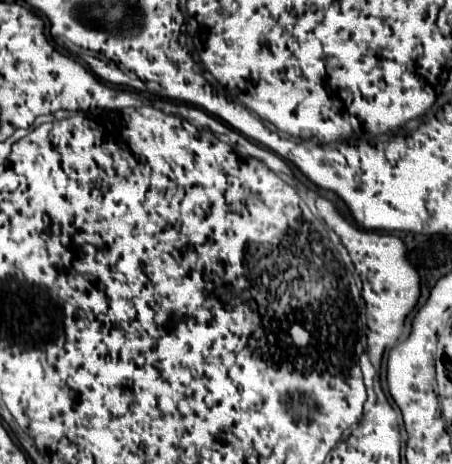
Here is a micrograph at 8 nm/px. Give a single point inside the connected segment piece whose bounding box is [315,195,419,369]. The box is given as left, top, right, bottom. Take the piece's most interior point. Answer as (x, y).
(391, 286)

